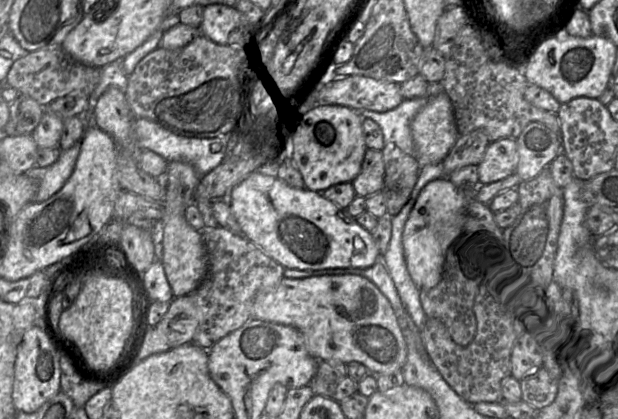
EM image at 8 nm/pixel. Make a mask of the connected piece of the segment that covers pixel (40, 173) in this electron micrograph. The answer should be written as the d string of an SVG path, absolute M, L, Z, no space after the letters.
M79 141L76 142L71 148L61 150L59 158L52 165L49 165L47 167L34 166L26 173L37 184L35 202L43 202L49 199L64 186L74 170L77 158L80 153L80 149L81 144Z

